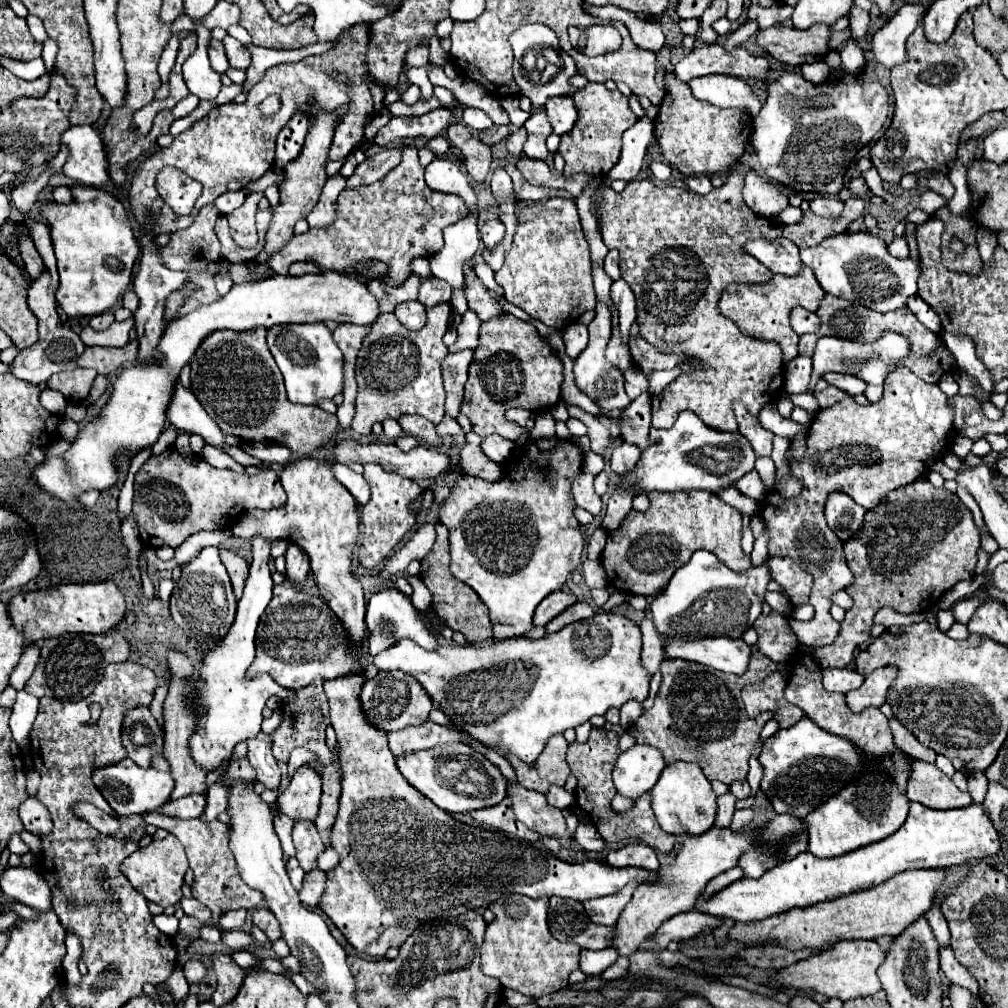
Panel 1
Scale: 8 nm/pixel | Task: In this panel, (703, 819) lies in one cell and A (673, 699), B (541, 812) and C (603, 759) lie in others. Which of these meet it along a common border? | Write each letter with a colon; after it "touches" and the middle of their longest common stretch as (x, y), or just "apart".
A: touches (693, 763)
B: apart
C: touches (657, 819)

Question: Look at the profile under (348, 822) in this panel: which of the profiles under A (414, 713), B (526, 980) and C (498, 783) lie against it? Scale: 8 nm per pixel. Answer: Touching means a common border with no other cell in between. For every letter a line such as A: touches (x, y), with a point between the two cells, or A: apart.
A: touches (363, 712)
B: touches (520, 894)
C: touches (419, 791)

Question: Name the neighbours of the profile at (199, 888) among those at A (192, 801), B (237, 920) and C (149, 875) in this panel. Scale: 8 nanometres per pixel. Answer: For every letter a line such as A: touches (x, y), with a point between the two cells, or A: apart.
A: touches (175, 817)
B: touches (232, 910)
C: touches (183, 847)

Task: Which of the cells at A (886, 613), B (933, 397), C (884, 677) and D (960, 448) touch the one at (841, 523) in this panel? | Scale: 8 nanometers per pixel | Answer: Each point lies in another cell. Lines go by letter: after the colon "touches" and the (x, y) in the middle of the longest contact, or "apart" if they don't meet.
A: apart
B: touches (825, 516)
C: apart
D: apart

